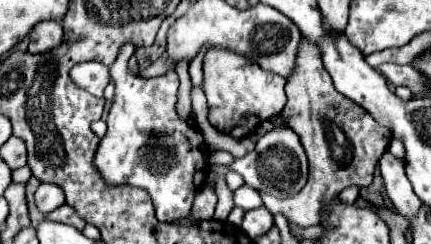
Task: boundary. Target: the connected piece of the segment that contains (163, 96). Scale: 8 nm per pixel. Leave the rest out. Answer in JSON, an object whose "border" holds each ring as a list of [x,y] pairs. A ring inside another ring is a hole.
{"border":[[[125,44],[111,64],[115,98],[107,116],[107,134],[99,142],[93,164],[107,186],[129,184],[149,190],[157,218],[165,218],[169,210],[179,210],[181,220],[187,218],[197,188],[205,184],[203,136],[197,128],[179,120],[175,112],[179,86],[175,70],[159,78],[139,78],[127,68],[131,54],[133,44]]]}

